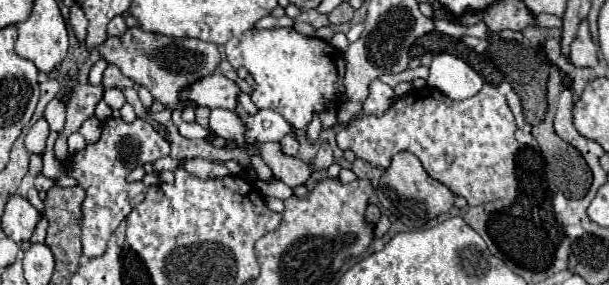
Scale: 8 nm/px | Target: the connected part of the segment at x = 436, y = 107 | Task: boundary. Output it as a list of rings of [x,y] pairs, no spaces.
[[[485,84],[483,92],[455,102],[449,96],[443,96],[443,92],[433,88],[421,88],[411,90],[403,98],[397,98],[395,104],[381,116],[359,116],[351,126],[341,128],[337,132],[337,146],[341,150],[355,152],[357,158],[387,168],[391,164],[391,158],[399,152],[411,152],[415,154],[425,172],[445,184],[455,196],[463,196],[469,206],[479,206],[493,200],[515,200],[517,196],[517,176],[515,176],[515,154],[519,150],[519,144],[515,140],[515,118],[507,106],[507,100],[489,84]]]

